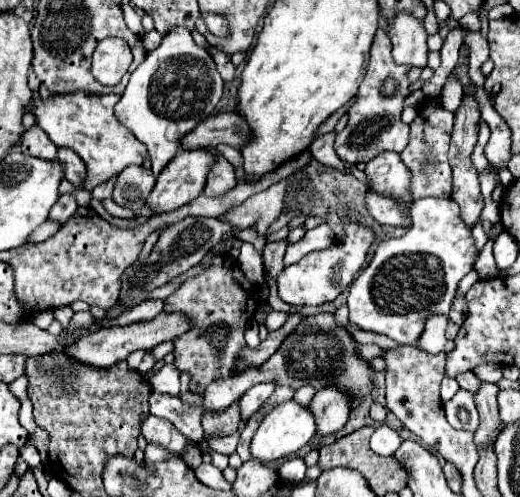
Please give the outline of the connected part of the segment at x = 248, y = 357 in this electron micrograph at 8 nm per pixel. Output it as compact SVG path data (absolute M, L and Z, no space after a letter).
M289 314L287 316L287 322L275 330L275 332L269 332L269 336L257 346L257 348L249 348L243 350L243 358L239 358L239 370L247 368L247 366L261 366L279 346L281 342L295 330L295 326L301 322L301 314Z

